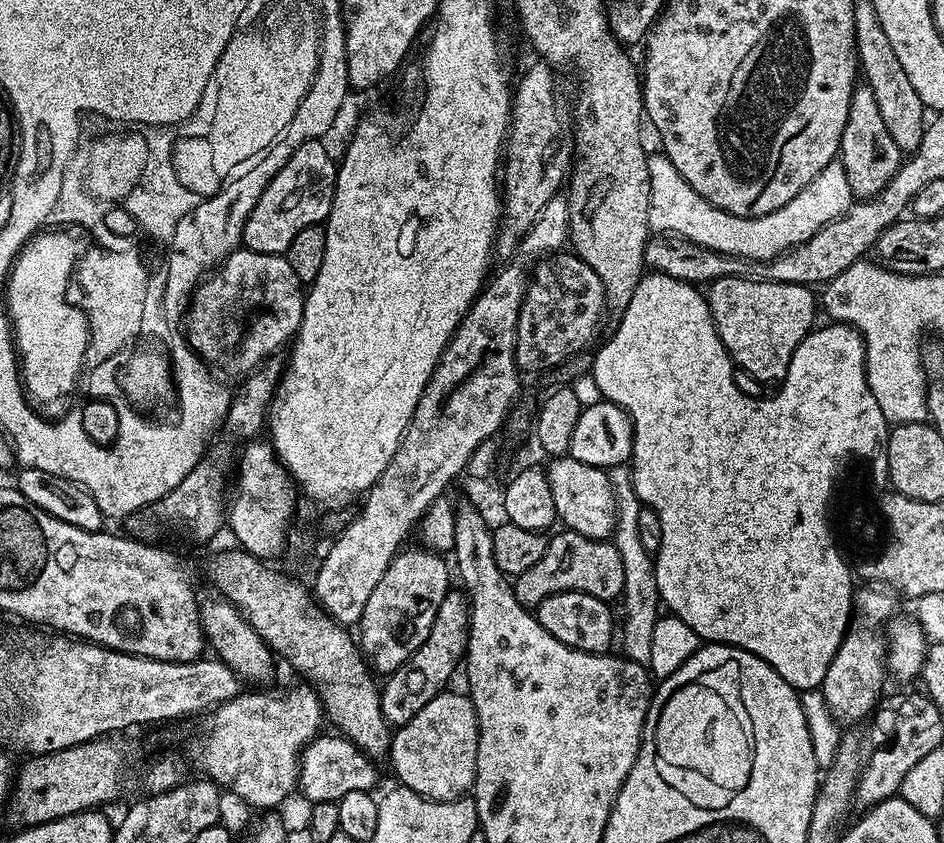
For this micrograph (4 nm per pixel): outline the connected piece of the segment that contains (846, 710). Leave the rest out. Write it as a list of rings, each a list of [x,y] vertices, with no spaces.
[[[880,586],[864,587],[868,588],[862,589],[861,592],[859,589],[855,593],[854,619],[818,689],[824,696],[830,714],[841,726],[856,726],[859,720],[865,721],[871,717],[885,691],[884,668],[886,669],[888,664],[889,641],[886,639],[886,628],[883,628],[883,624],[887,625],[893,619],[891,616],[896,612],[897,597]]]

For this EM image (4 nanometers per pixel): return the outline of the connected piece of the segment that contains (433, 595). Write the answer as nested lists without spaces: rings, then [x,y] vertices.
[[[408,546],[396,553],[385,573],[382,574],[382,578],[371,591],[359,620],[358,647],[373,673],[391,674],[394,670],[398,670],[398,666],[402,666],[408,661],[414,654],[414,650],[418,650],[418,646],[422,646],[422,642],[426,642],[426,634],[430,634],[430,626],[434,626],[434,614],[438,614],[438,606],[442,606],[442,598],[446,598],[446,594],[450,591],[450,584],[448,584],[449,561],[447,564],[444,561],[447,559],[441,553],[434,552],[427,546],[419,547],[409,548]]]

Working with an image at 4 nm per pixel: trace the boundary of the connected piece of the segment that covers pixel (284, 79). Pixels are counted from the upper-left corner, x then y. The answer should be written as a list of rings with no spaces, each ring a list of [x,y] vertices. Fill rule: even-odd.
[[[296,27],[280,28],[280,33],[270,42],[258,36],[240,36],[228,52],[216,56],[210,68],[212,78],[207,81],[208,91],[193,115],[184,122],[182,138],[178,141],[176,165],[184,184],[204,195],[209,194],[224,184],[226,173],[238,162],[252,156],[252,152],[275,144],[290,126],[302,98],[306,98],[310,90],[312,68],[316,68],[316,35]]]

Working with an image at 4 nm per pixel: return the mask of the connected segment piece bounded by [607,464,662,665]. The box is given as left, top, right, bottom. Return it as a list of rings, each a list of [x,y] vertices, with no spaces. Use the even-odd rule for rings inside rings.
[[[619,464],[607,469],[607,474],[616,495],[616,530],[612,533],[610,540],[616,545],[618,554],[622,558],[624,592],[627,593],[623,597],[623,600],[625,599],[624,624],[622,620],[622,635],[619,637],[618,644],[624,647],[622,652],[627,659],[647,665],[654,626],[662,612],[662,601],[656,590],[656,562],[653,553],[648,552],[646,546],[642,546],[640,535],[638,535],[638,514],[642,505],[634,490],[631,467],[628,464]]]

